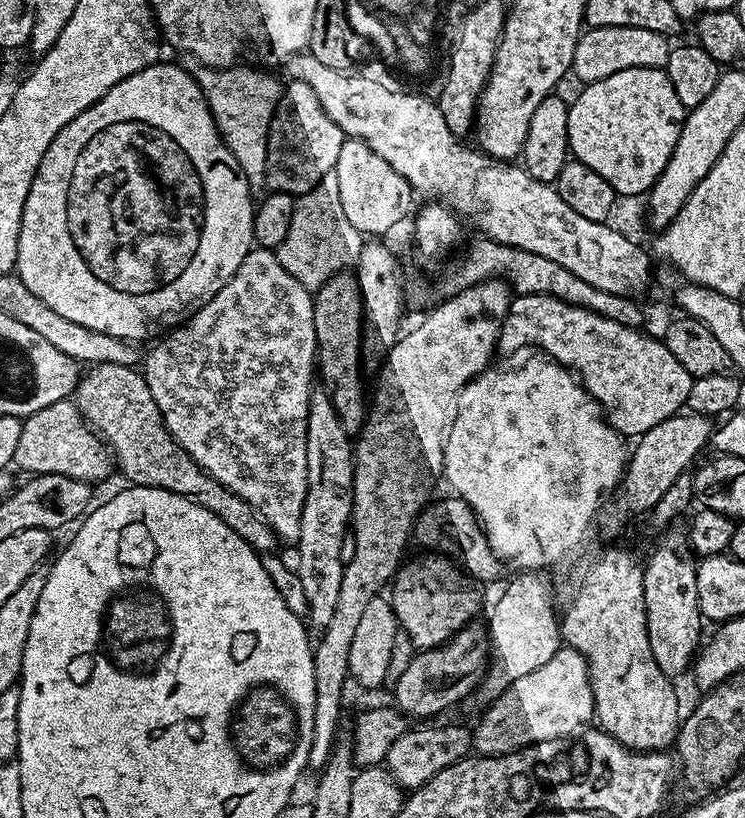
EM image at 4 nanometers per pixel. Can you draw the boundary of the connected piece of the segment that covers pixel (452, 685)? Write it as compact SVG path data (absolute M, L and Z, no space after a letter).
M473 622L455 632L445 644L437 648L426 648L417 651L412 657L410 666L406 666L402 678L394 686L396 692L395 707L405 717L436 716L447 708L455 706L459 700L473 695L477 687L477 678L483 677L486 661L490 656L490 641L487 627L483 623Z

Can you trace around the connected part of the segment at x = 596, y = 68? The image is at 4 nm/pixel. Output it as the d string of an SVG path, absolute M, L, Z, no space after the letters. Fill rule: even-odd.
M606 26L605 28L588 28L581 31L580 40L574 50L571 71L576 72L580 82L593 84L618 70L627 68L662 68L667 69L670 51L669 37L662 32L642 30L634 26Z

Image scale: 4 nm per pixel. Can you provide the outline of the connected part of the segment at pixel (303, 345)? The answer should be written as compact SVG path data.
M253 247L246 254L242 266L238 266L238 270L230 278L230 282L226 282L226 286L222 286L222 290L218 290L218 294L214 294L210 302L193 312L187 322L171 329L163 337L165 340L154 345L152 353L149 356L147 353L142 360L144 381L146 386L150 386L150 394L154 394L154 402L158 402L158 410L168 433L180 443L186 454L190 454L190 458L194 458L194 462L198 462L198 466L202 466L204 472L209 472L222 486L238 494L238 498L250 502L252 509L275 530L281 541L299 541L302 506L306 502L306 422L310 410L310 394L314 387L314 373L318 368L313 299L313 293L304 288L298 278L287 272L273 249Z

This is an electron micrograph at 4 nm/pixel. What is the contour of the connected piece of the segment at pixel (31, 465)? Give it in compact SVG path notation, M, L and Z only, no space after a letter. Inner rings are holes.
M71 399L59 400L34 414L23 417L22 434L16 447L15 467L20 467L24 474L41 476L42 474L62 474L70 478L78 478L89 482L104 480L114 472L114 457L108 450L108 445L92 431L80 411Z

